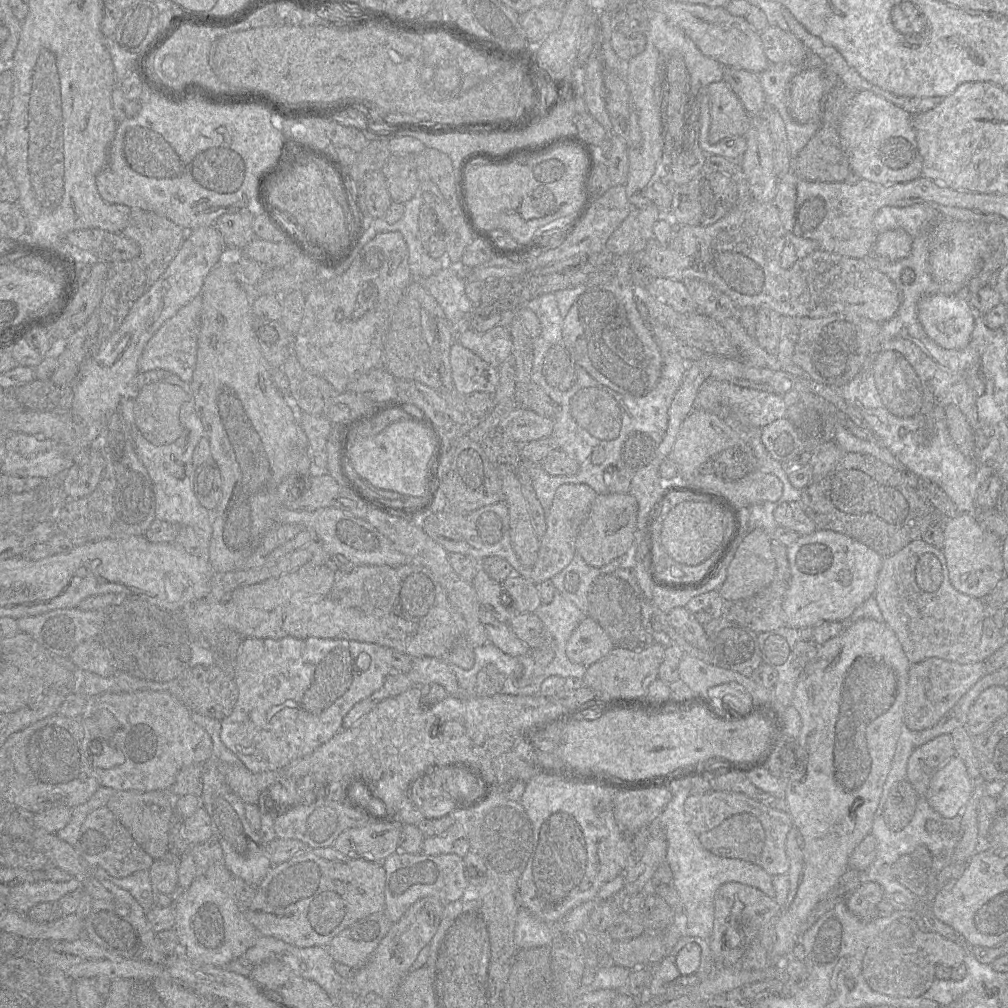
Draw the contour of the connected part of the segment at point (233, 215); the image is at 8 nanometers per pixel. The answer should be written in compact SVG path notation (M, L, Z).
M246 208L219 216L214 227L228 248L243 249L254 237L252 223L254 215Z

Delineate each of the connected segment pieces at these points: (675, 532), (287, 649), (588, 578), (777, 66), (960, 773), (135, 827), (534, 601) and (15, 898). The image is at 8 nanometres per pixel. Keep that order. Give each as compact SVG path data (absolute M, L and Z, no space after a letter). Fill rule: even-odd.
M682 502L665 516L660 541L666 553L676 562L687 566L699 565L707 560L723 542L722 510L708 502Z
M286 636L280 639L244 638L234 662L234 677L237 686L237 701L231 714L221 720L220 738L223 744L239 759L243 766L254 773L279 770L292 761L310 754L330 740L342 729L342 722L350 709L358 702L380 689L391 672L389 649L375 643L331 638L296 638Z
M575 552L571 562L551 581L555 589L567 600L571 601L583 614L587 613L589 588L600 575L612 574L617 568L626 563L627 558L616 558L608 564L595 568L589 566Z
M772 63L758 74L766 105L775 108L785 123L790 120L787 107L790 82L801 72L801 68L797 68L799 66L800 64L793 63Z
M954 755L932 776L926 799L945 818L953 818L969 801L974 789L964 761Z
M117 791L109 799L107 808L147 854L154 860L163 857L167 847L169 820L174 812L174 798L167 791Z
M519 574L508 577L502 583L502 588L502 600L505 605L511 602L514 612L534 613L536 608L541 605L538 585Z
M72 877L66 882L43 880L36 883L23 883L13 888L4 897L8 909L26 913L42 902L56 902L67 893L80 888L80 882Z

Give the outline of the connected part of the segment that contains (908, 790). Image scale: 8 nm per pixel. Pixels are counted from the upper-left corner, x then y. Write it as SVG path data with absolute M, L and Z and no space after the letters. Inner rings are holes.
M904 779L897 782L884 805L882 817L892 831L900 831L911 821L918 794L911 783Z

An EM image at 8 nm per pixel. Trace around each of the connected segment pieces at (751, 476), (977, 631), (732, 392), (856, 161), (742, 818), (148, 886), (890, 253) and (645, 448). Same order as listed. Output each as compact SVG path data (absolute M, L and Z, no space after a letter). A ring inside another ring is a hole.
M697 470L691 479L680 481L714 491L737 509L775 502L782 494L779 479L759 470L752 470L745 477L733 482L725 482L715 475L701 475Z
M921 539L914 540L906 546L904 546L899 551L897 551L896 553L888 557L884 557L881 570L879 571L877 577L876 587L873 596L877 602L877 605L879 607L879 610L882 614L885 623L894 631L910 665L921 662L931 657L940 658L947 661L956 661L956 659L961 655L964 655L972 651L980 641L983 620L986 617L986 606L984 600L976 599L974 597L961 594L957 590L955 590L951 585L948 577L948 570L942 550L936 549L933 546L928 545Z
M707 379L699 386L694 408L714 414L720 419L735 418L744 427L757 428L762 428L777 419L786 417L787 409L783 396L713 379Z
M872 91L856 92L839 127L851 171L882 185L910 182L923 176L923 160L913 121L910 113Z
M737 814L698 835L701 845L713 855L758 863L765 835L751 814Z
M93 866L93 869L100 878L127 890L145 911L154 907L153 887L149 869L137 871L124 878L116 878L99 866Z
M901 228L887 230L877 235L871 254L896 261L907 257L912 248L912 237Z
M631 431L620 448L622 462L633 472L645 467L655 457L657 445L646 433Z

